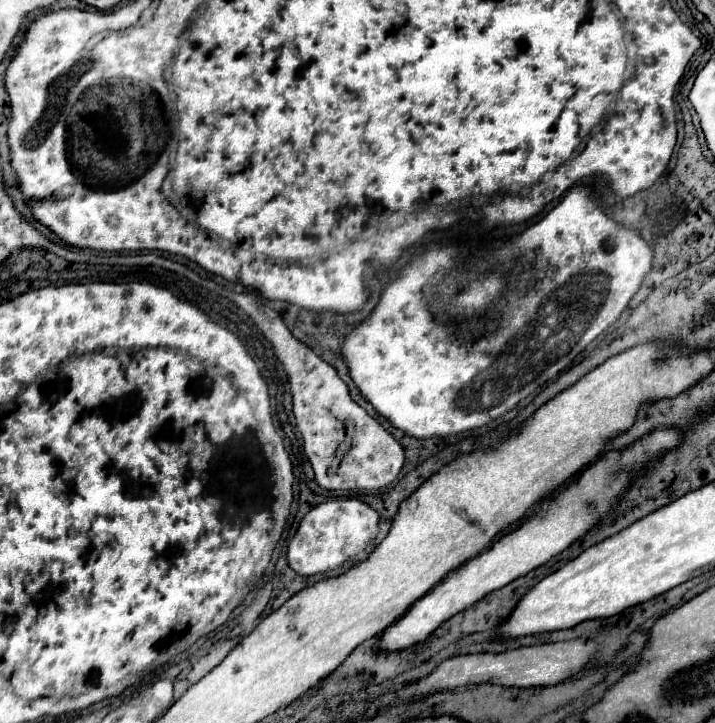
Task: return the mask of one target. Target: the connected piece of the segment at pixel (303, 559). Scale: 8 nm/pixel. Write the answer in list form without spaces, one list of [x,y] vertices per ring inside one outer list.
[[[355,497],[331,499],[321,505],[315,505],[299,523],[297,533],[289,541],[287,561],[289,567],[299,575],[325,573],[335,567],[341,567],[345,561],[359,561],[377,533],[379,515],[367,503]]]

